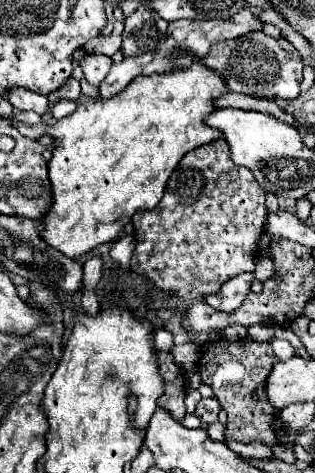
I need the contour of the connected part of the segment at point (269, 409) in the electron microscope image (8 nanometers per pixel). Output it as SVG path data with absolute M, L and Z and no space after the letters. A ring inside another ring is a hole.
M222 339L222 341L206 343L202 347L200 363L198 363L200 375L202 375L202 381L214 389L214 397L220 401L220 405L228 413L226 439L236 439L242 443L252 443L258 439L258 441L264 441L264 445L268 447L274 447L278 443L274 421L280 411L276 411L266 397L266 379L277 361L273 350L270 349L270 343L258 343L252 339L242 339L234 343ZM254 389L258 389L260 403L252 401Z

